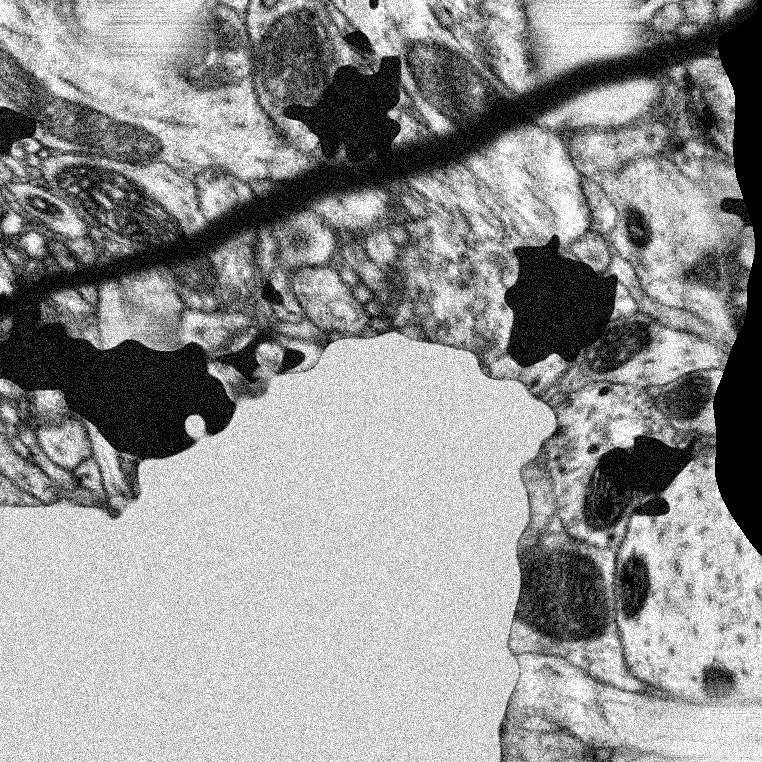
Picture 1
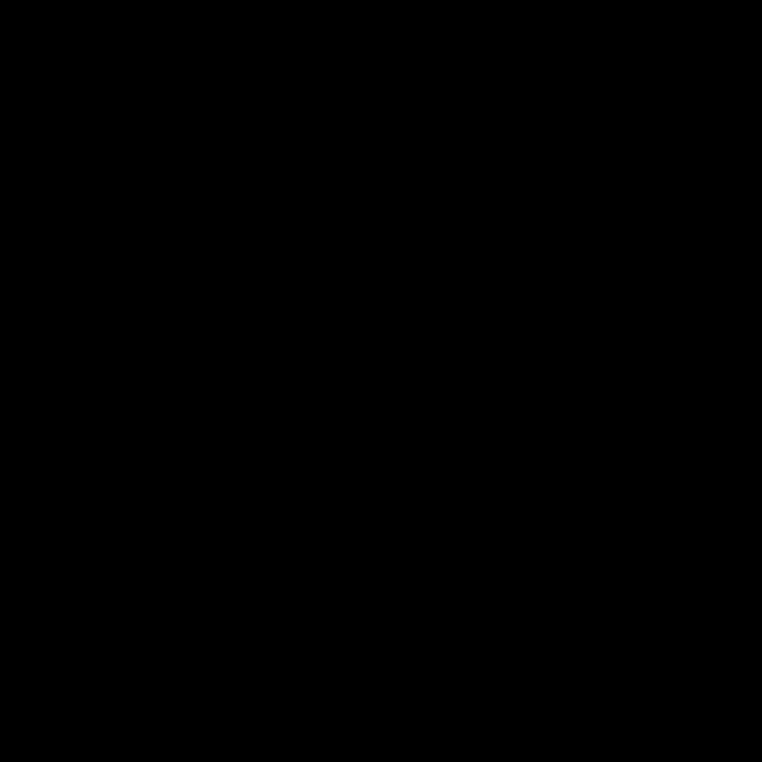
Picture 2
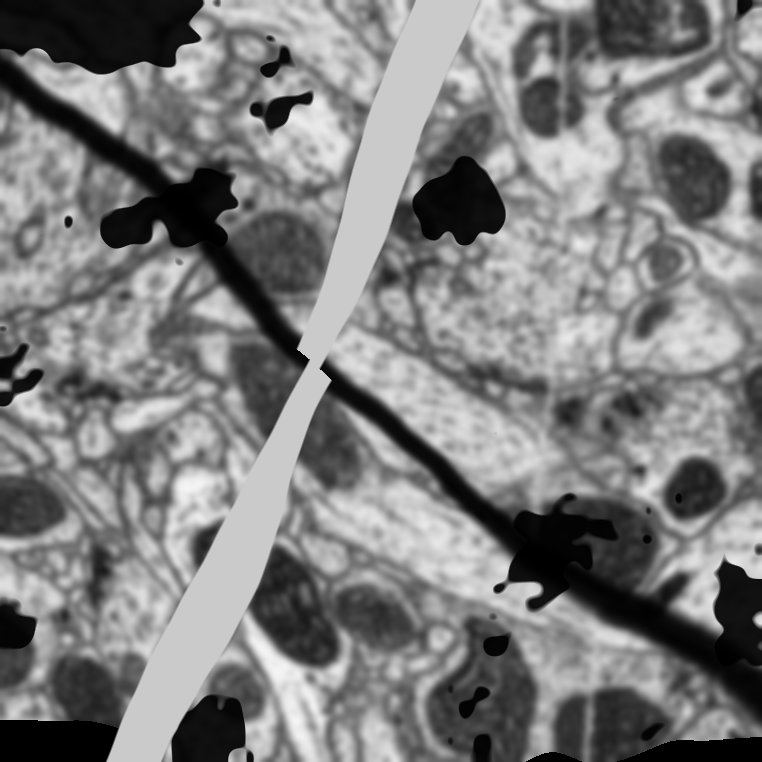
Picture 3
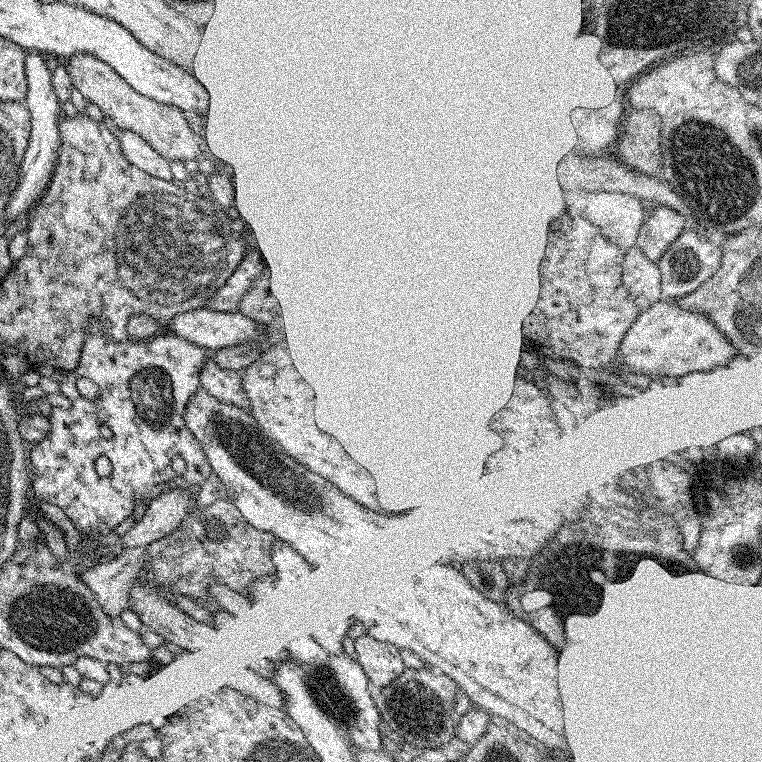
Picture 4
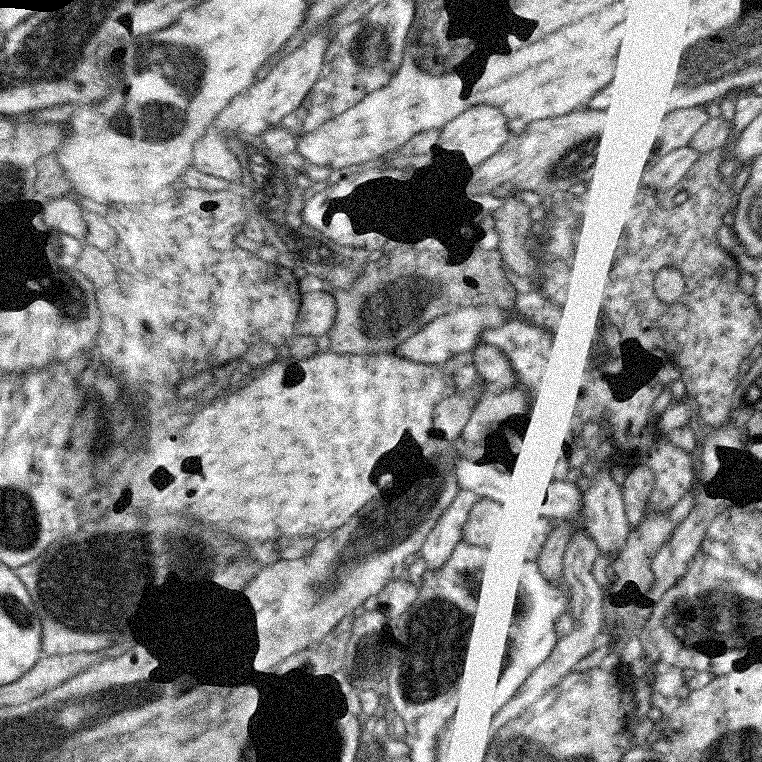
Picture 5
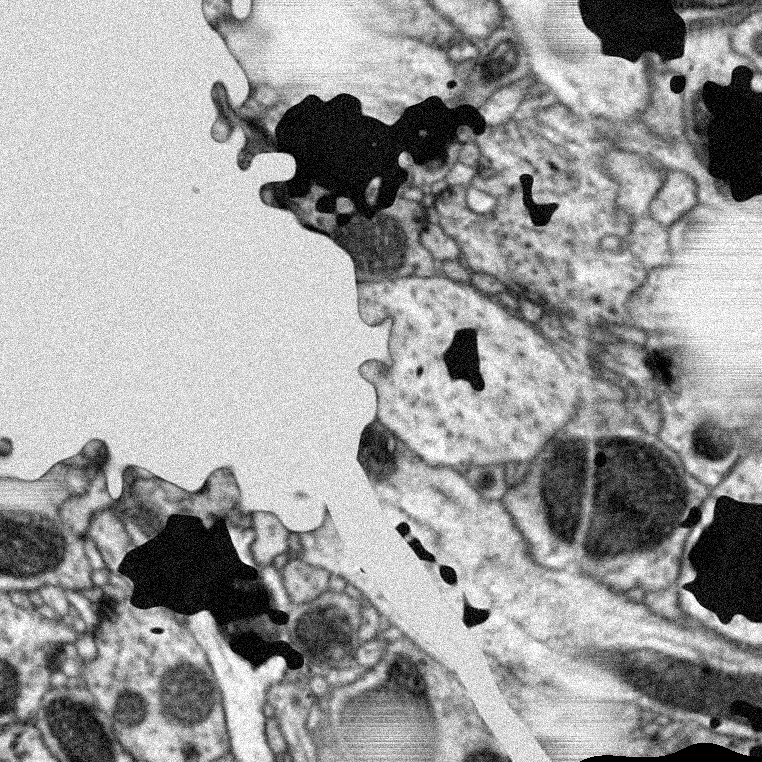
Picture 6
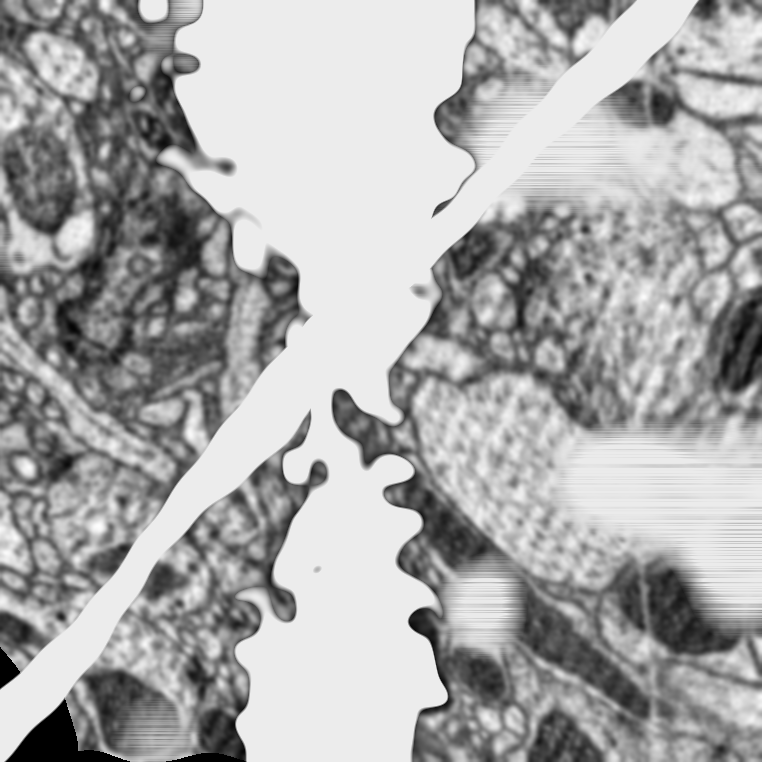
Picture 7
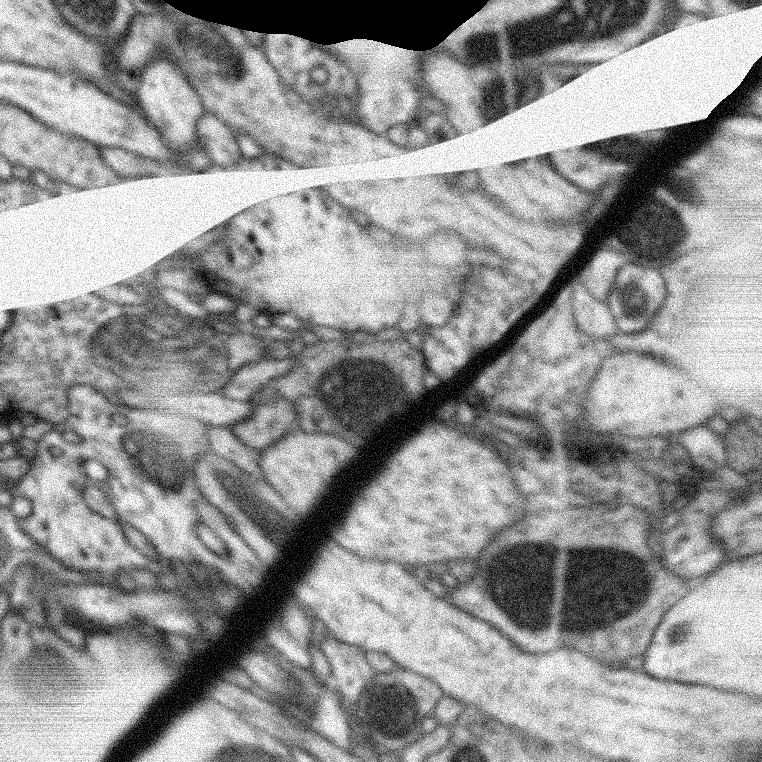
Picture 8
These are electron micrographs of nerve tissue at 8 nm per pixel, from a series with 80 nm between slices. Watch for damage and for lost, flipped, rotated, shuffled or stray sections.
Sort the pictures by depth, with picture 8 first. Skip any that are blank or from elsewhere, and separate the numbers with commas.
8, 4, 6, 3, 5, 7, 1

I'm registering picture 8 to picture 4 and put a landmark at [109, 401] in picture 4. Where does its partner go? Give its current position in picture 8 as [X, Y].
[104, 451]

